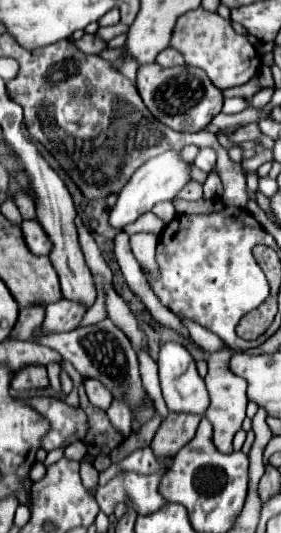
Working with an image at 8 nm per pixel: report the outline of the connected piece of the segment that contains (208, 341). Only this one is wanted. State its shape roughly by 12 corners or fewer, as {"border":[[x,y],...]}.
{"border":[[183,320],[191,336],[207,350],[219,352],[225,344],[213,332]]}

